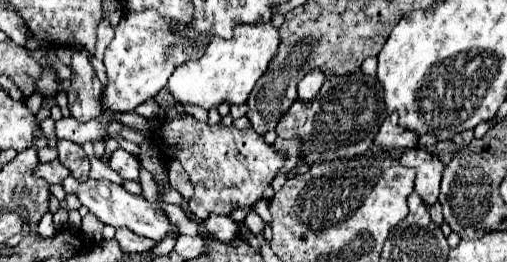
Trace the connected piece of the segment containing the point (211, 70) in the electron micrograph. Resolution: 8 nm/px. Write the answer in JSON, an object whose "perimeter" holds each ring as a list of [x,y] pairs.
{"perimeter":[[[246,23],[236,27],[236,35],[232,39],[212,37],[204,55],[196,61],[186,61],[180,65],[168,81],[168,89],[174,99],[182,105],[200,105],[204,109],[218,107],[222,101],[232,105],[246,103],[250,91],[256,81],[268,69],[270,61],[276,55],[280,45],[278,29],[272,23]]]}

